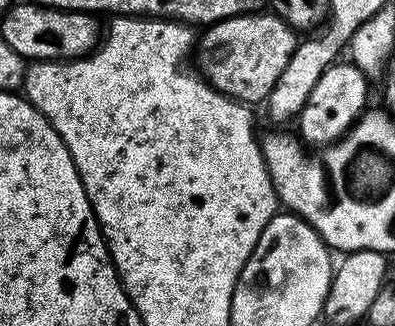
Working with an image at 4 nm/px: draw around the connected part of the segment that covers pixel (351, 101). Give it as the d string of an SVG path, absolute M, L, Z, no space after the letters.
M338 60L332 66L328 66L319 76L319 84L311 88L311 96L307 96L307 104L299 115L301 122L300 137L310 147L321 146L328 148L345 135L353 127L353 123L366 113L365 101L369 98L371 82L366 78L363 71L349 60Z

